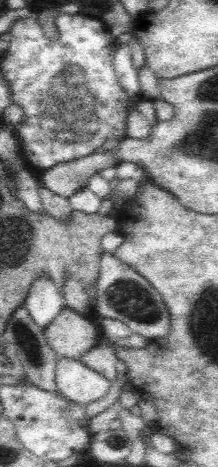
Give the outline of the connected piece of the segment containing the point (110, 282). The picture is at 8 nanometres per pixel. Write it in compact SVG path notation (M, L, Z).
M112 252L101 254L99 277L97 279L97 300L94 312L102 318L122 321L134 333L138 333L150 341L166 337L172 327L170 314L162 294L136 272L130 265L118 260Z

